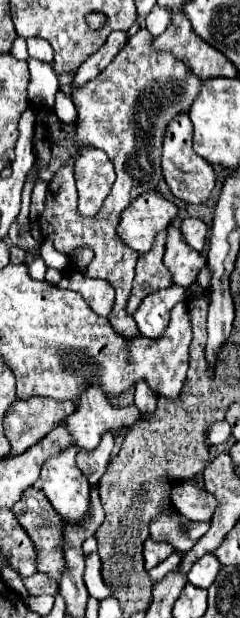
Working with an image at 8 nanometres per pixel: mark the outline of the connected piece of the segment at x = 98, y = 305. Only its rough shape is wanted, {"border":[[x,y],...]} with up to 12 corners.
{"border":[[64,271],[56,287],[80,293],[100,317],[112,311],[112,285]]}

